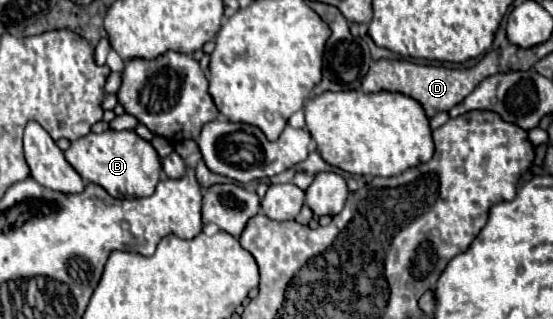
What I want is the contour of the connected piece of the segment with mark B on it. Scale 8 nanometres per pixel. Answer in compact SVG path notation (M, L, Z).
M106 130L102 134L90 132L70 144L64 152L70 166L86 180L102 186L114 198L130 196L152 196L160 180L160 158L150 142L136 136L134 130Z

